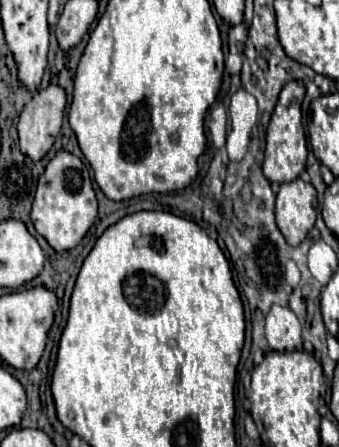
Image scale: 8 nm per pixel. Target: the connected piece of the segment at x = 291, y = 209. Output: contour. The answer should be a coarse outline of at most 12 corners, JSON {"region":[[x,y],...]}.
{"region":[[295,178],[277,192],[277,226],[301,244],[317,218],[317,192]]}

